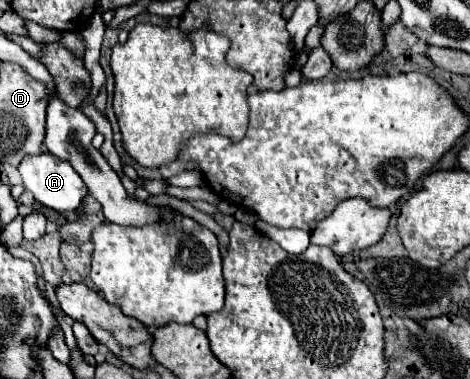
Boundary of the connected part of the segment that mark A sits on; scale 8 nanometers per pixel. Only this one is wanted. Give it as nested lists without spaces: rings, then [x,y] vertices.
[[[43,152],[39,156],[27,156],[23,164],[19,164],[19,172],[23,178],[25,190],[29,190],[37,202],[45,204],[47,208],[53,208],[57,212],[73,212],[81,206],[83,198],[87,196],[87,186],[83,184],[81,176],[71,168],[71,164],[51,156],[49,152]]]

